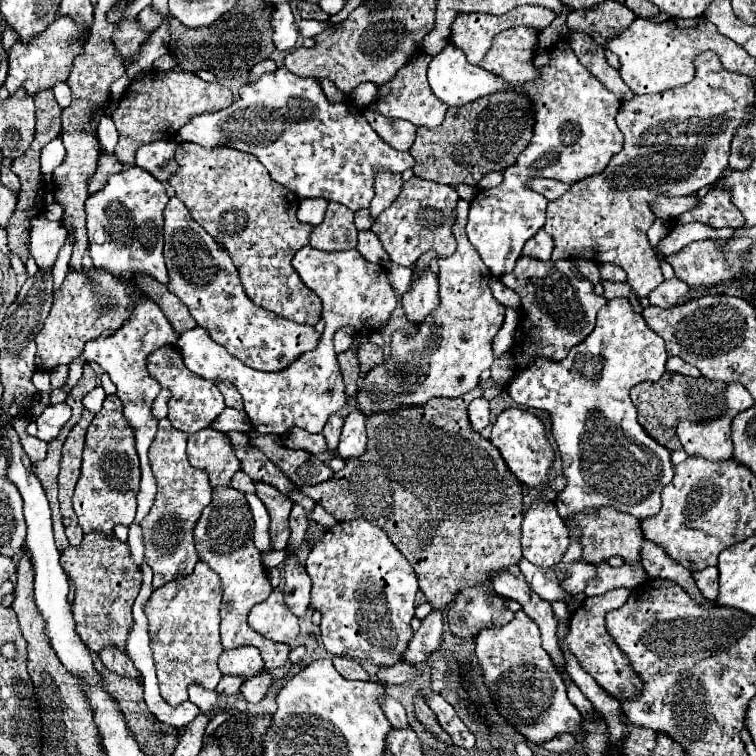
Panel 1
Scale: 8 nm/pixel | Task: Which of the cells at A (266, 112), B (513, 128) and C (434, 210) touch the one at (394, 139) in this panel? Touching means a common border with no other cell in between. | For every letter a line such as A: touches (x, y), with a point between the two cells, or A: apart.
A: touches (380, 135)
B: touches (414, 138)
C: apart

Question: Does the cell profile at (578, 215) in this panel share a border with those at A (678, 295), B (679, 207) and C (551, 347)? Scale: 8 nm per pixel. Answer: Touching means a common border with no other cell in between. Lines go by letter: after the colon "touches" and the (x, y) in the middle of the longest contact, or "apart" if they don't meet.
A: touches (655, 289)
B: touches (670, 198)
C: touches (563, 258)

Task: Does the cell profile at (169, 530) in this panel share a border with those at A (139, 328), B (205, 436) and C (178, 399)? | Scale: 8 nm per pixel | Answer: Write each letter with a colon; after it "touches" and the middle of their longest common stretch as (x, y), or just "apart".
A: touches (148, 450)
B: touches (194, 466)
C: touches (176, 427)

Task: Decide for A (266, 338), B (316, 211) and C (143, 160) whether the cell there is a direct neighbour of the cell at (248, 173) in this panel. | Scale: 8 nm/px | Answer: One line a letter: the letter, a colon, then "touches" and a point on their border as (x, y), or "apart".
A: touches (236, 268)
B: touches (305, 221)
C: touches (176, 163)

